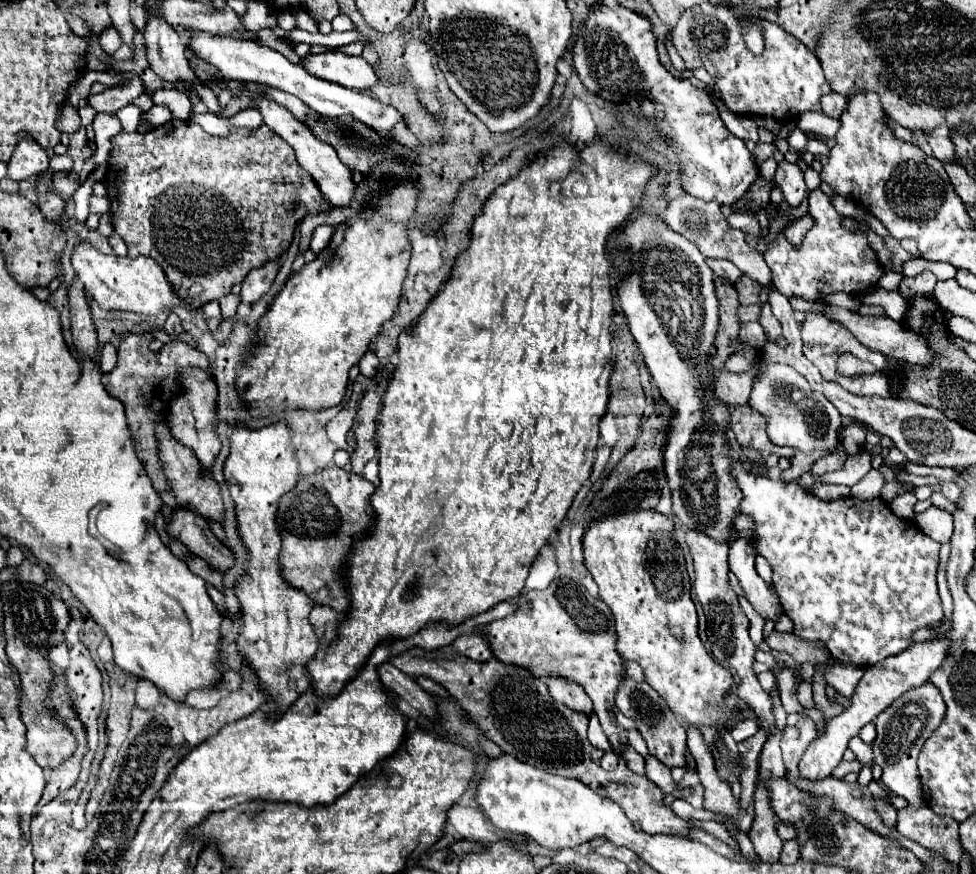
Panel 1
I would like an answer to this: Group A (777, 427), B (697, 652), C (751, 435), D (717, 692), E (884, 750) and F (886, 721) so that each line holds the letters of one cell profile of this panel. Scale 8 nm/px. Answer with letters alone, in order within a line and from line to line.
A
B D
C
E F

